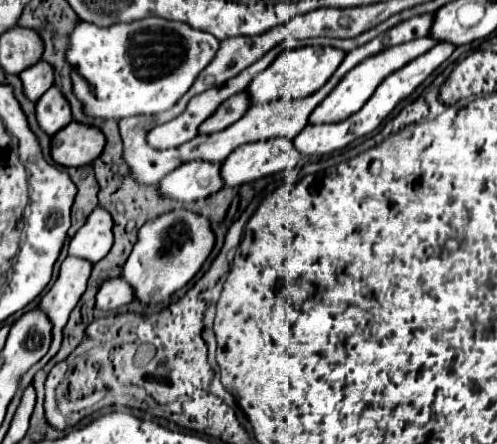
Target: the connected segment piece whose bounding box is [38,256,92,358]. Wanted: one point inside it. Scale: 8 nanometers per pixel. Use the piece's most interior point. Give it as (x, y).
(58, 302)

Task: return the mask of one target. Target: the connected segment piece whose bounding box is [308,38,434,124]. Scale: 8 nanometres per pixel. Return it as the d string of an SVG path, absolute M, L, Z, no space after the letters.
M418 38L418 40L412 40L412 42L406 42L402 46L396 46L396 48L388 48L372 58L366 58L364 62L360 62L356 68L352 68L348 72L348 76L344 76L338 86L326 96L326 100L310 114L310 120L308 124L336 124L340 120L346 120L348 116L352 116L354 112L358 112L366 102L368 98L372 96L372 92L376 90L376 86L392 72L392 70L398 70L400 66L408 64L410 60L414 60L416 56L424 54L426 50L430 50L434 46L434 40L430 38Z

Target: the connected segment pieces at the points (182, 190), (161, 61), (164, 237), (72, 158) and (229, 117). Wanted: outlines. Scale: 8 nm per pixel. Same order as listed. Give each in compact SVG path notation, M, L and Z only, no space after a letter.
M182 164L158 184L158 194L174 202L198 202L218 192L224 184L218 176L220 164Z
M158 16L106 28L80 20L68 36L66 62L72 66L72 92L80 100L84 114L122 120L172 108L214 60L218 48L220 40L216 36Z
M172 210L166 216L158 216L158 220L150 220L150 224L140 228L138 244L134 246L132 256L122 266L120 276L132 286L134 298L140 304L158 306L158 304L164 304L176 290L184 288L194 278L194 274L202 268L204 260L208 258L212 246L214 246L214 234L210 232L210 224L206 224L206 220L202 220L202 216L188 212L188 210Z
M70 122L66 128L52 136L50 154L60 166L88 166L100 156L104 148L104 136L92 128L78 122Z
M246 92L234 94L230 100L226 100L224 104L220 104L220 108L218 108L218 112L214 112L214 116L206 118L200 124L198 134L216 134L216 132L222 132L224 128L228 128L230 124L234 124L236 120L240 120L246 110L248 110Z

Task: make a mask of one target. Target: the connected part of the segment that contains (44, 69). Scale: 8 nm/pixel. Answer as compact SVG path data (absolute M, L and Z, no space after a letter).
M40 60L38 64L26 68L20 74L20 80L22 80L22 86L24 86L24 96L30 102L36 102L52 86L54 72L52 72L50 64L44 64L44 60Z

